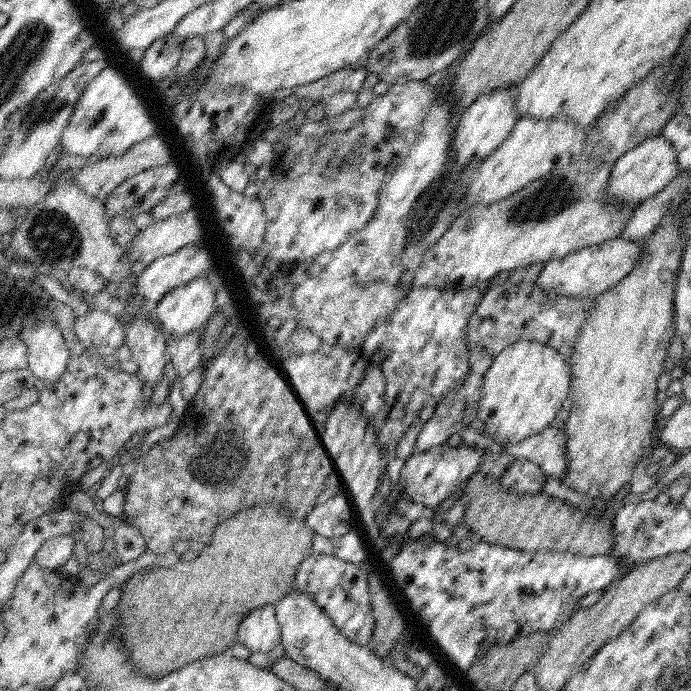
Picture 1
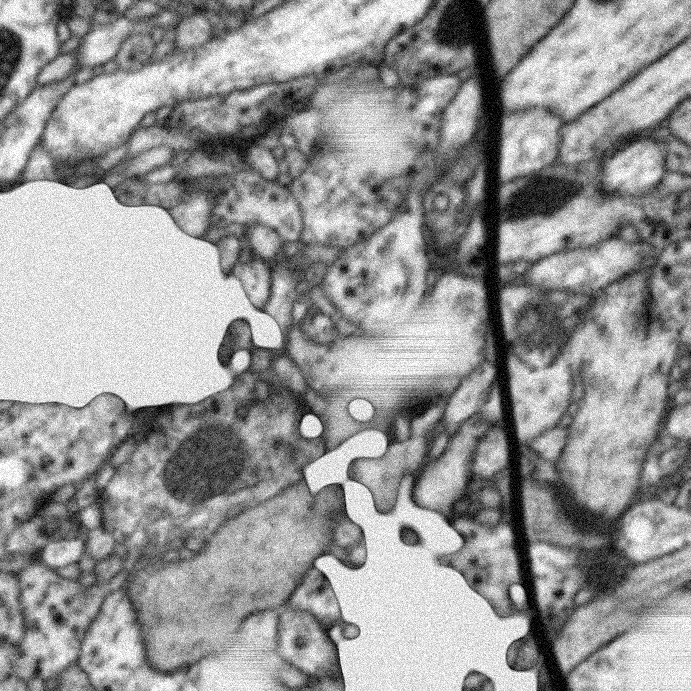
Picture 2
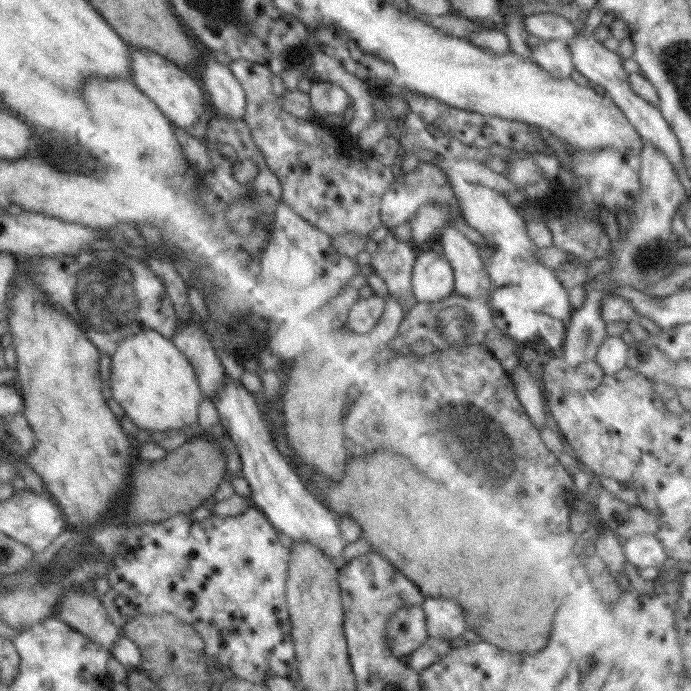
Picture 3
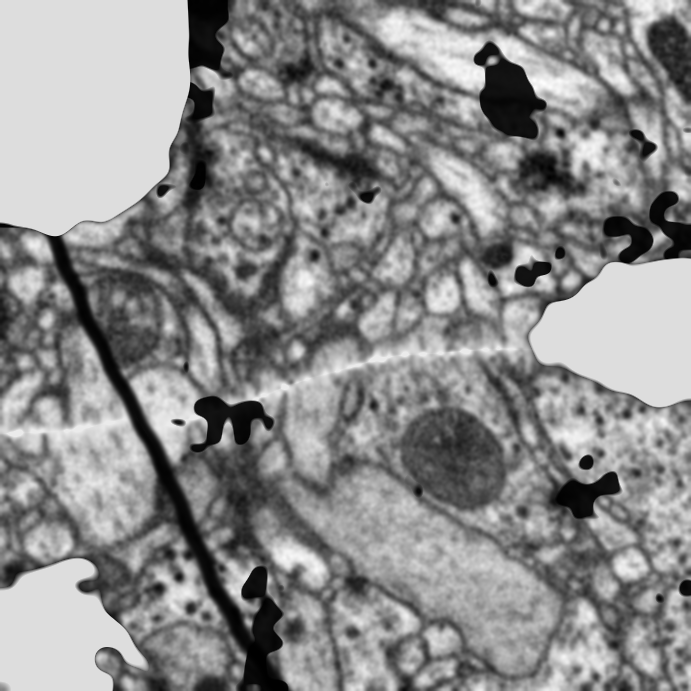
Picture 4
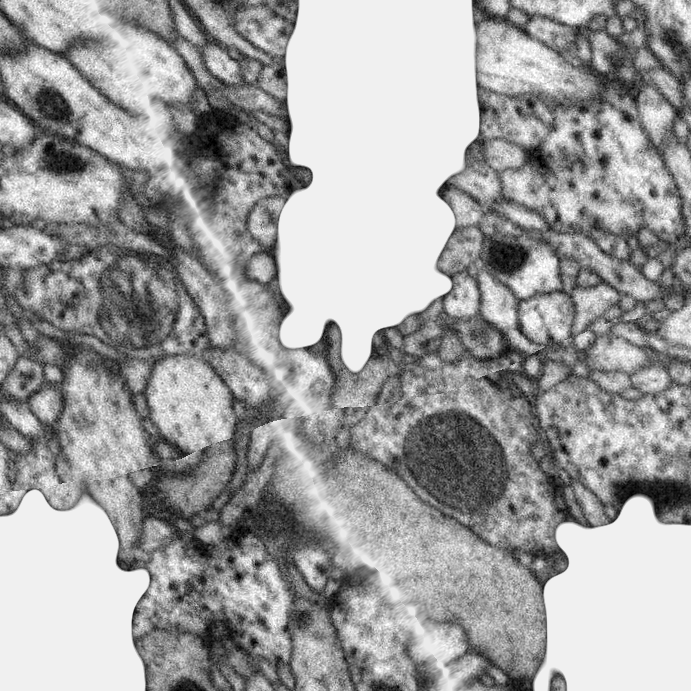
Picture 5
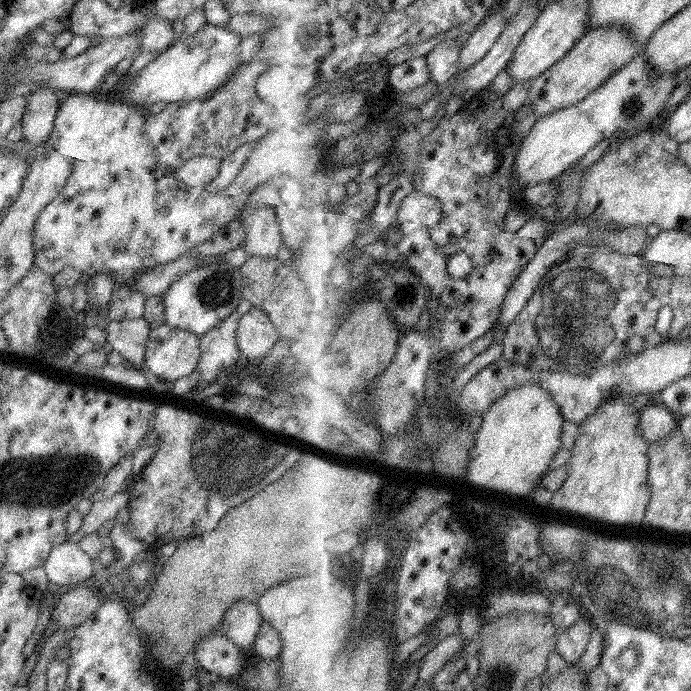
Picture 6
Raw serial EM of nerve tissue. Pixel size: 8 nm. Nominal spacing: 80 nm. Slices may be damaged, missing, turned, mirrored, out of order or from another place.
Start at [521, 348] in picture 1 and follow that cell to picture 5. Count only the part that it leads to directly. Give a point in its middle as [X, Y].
[191, 407]

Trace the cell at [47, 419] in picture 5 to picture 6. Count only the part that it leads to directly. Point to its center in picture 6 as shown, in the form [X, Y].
[654, 423]

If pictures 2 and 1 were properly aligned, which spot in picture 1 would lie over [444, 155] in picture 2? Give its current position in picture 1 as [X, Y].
[427, 157]

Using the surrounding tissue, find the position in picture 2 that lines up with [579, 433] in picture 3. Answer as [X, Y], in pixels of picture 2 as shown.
[96, 446]

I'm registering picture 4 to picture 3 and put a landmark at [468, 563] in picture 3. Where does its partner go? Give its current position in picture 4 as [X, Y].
[465, 587]

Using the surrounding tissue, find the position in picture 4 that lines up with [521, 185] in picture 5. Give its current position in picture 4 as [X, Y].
[508, 185]

